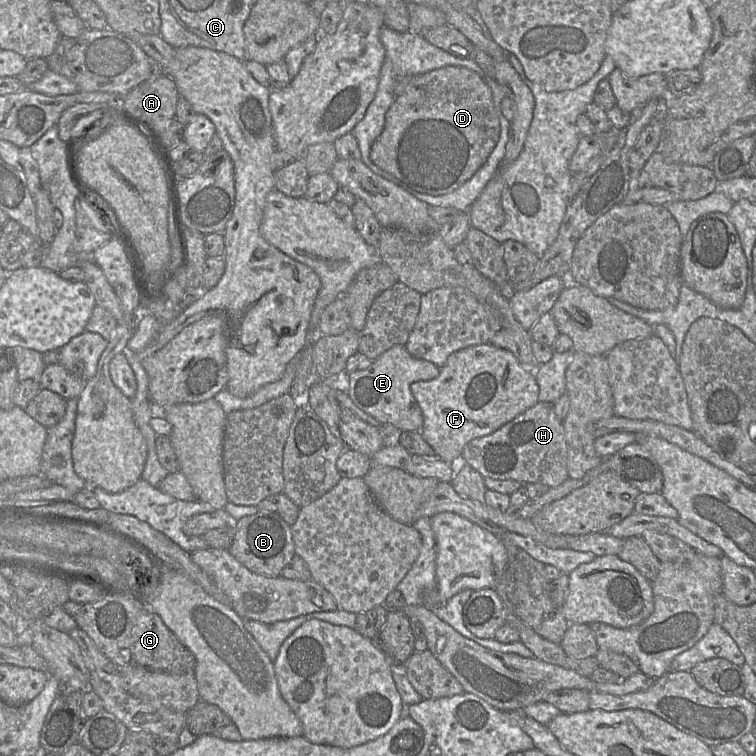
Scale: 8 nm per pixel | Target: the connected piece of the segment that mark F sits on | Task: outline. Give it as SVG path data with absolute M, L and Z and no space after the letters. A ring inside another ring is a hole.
M490 343L452 353L437 378L413 382L410 390L423 414L422 437L433 448L436 456L450 465L462 456L468 442L495 432L539 402L539 387L534 371L523 366L511 352Z

